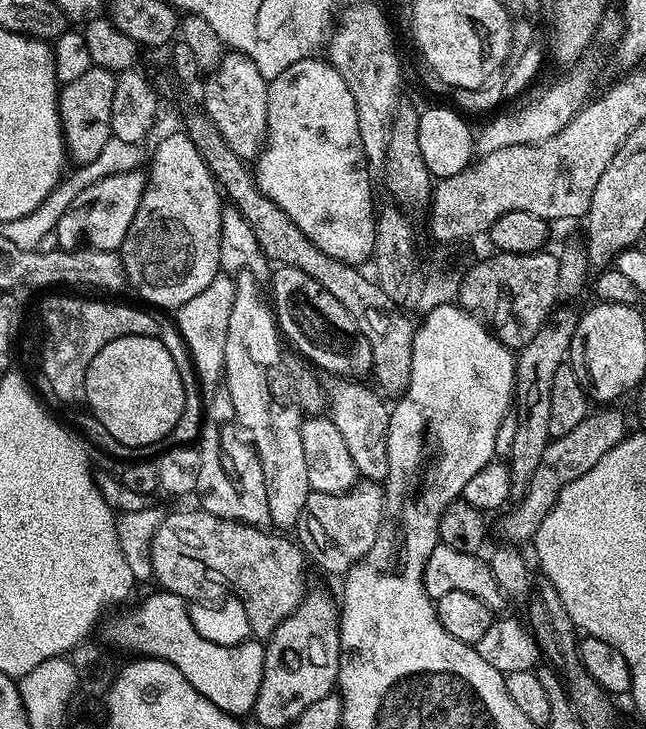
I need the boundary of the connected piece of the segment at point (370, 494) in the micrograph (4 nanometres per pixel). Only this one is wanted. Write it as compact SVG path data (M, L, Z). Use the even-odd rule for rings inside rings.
M360 482L357 483L356 487L350 489L349 492L339 492L338 494L326 494L325 492L309 492L308 493L308 501L306 502L306 506L304 507L307 519L312 519L314 523L316 523L316 537L313 538L312 541L309 542L307 551L310 553L312 551L312 556L316 559L316 564L320 568L325 568L328 572L340 572L339 574L346 574L349 570L351 570L354 565L359 562L362 557L366 554L366 550L370 550L370 546L374 546L374 538L378 538L378 534L380 533L380 526L384 523L384 505L386 501L384 499L384 489L381 487L379 483L376 482Z

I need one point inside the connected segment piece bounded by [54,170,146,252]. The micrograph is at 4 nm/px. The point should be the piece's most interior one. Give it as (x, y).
(117, 197)

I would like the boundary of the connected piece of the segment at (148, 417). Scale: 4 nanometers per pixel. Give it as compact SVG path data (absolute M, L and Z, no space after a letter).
M123 336L103 347L91 363L87 374L87 390L85 399L87 407L92 407L91 415L102 422L105 433L116 439L115 443L122 447L151 449L152 444L167 441L168 428L176 423L183 406L184 394L180 383L185 379L172 357L172 352L163 344L160 336Z

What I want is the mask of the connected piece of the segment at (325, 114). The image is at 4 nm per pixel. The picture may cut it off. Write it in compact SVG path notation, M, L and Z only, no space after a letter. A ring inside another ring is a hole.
M327 59L299 60L294 62L294 66L282 70L282 74L278 74L278 78L271 80L268 86L268 130L264 150L254 164L256 185L260 187L266 199L277 204L290 218L290 222L294 222L294 226L298 226L298 230L302 230L302 234L306 234L306 238L310 238L310 242L314 242L314 246L318 246L318 250L322 250L330 258L338 258L353 266L363 265L363 260L371 261L376 251L378 220L374 212L372 216L372 180L368 177L368 169L370 169L370 163L364 154L362 137L359 134L358 110L355 109L354 97L350 94L346 82L342 80L342 76L338 74L338 70Z

